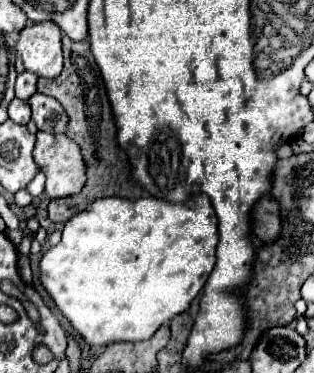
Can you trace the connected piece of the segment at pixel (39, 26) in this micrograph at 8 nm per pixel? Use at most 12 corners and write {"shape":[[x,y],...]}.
{"shape":[[52,21],[26,25],[16,51],[38,77],[62,73],[62,37]]}

